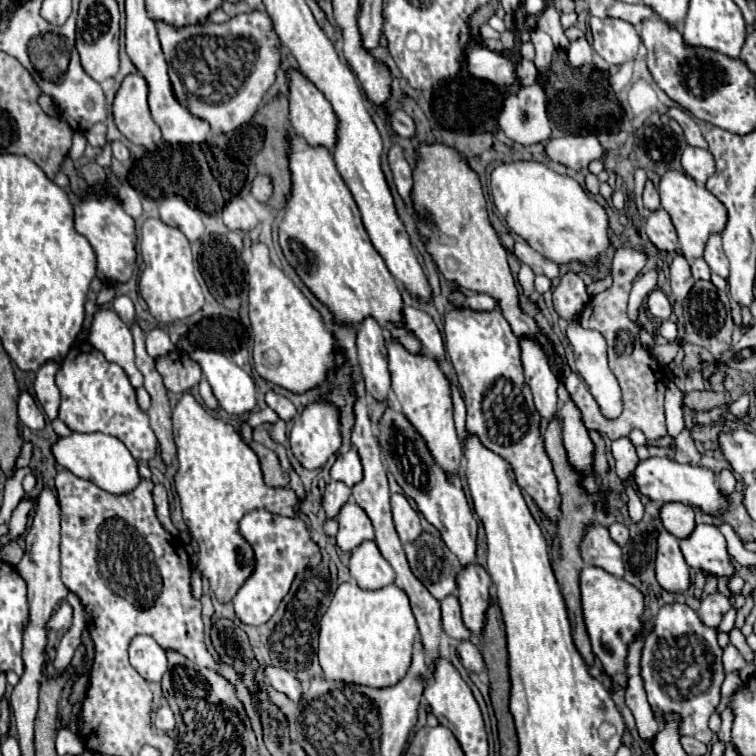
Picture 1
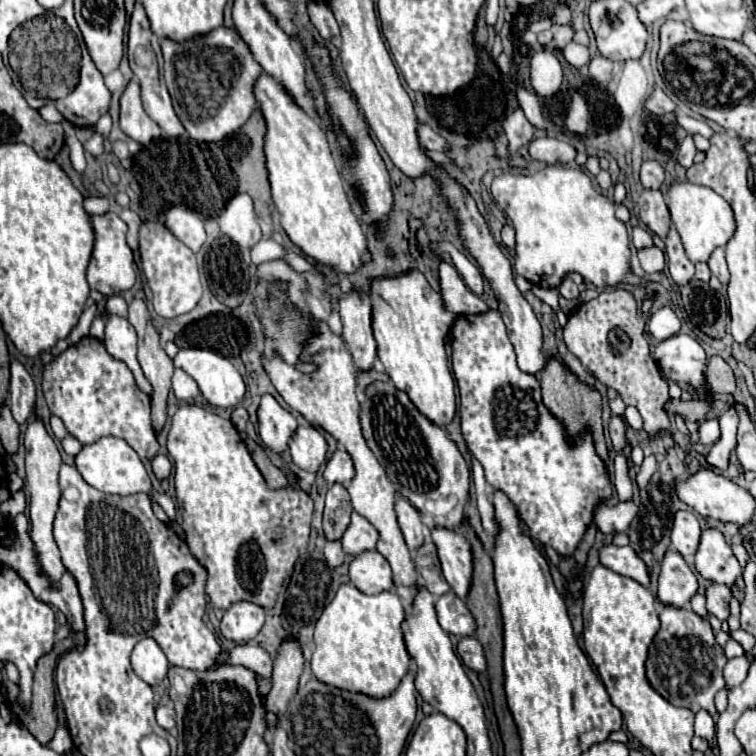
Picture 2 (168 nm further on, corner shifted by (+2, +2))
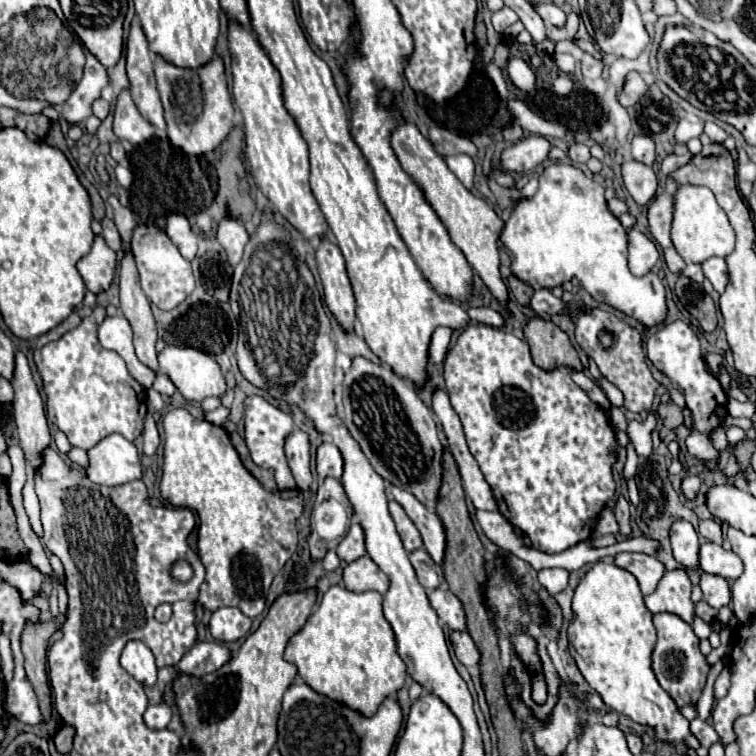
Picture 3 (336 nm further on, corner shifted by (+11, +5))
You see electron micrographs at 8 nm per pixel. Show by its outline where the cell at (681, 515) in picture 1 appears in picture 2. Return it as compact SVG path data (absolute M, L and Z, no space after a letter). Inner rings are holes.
M678 511L672 529L672 549L678 551L682 557L692 557L700 543L700 525L694 513Z

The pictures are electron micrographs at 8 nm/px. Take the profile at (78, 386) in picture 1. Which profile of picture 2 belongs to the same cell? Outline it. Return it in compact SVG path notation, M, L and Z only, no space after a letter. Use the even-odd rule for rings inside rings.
M84 337L46 363L42 369L42 391L52 415L58 415L68 433L80 443L90 445L100 437L112 435L124 439L140 459L152 459L158 453L150 421L150 397L138 389L132 371L126 363L114 359L102 341Z

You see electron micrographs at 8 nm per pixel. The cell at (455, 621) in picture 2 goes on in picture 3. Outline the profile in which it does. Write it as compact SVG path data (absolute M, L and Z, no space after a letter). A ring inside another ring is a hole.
M435 588L433 592L429 592L429 602L431 602L433 610L437 612L437 616L439 616L451 630L467 630L465 612L463 612L461 602L457 600L457 596L453 596L453 592Z

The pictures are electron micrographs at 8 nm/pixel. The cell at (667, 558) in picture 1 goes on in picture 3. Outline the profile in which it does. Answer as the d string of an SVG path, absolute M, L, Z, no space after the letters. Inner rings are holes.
M685 568L665 570L657 590L645 596L645 604L653 614L671 612L691 624L695 616L695 608L691 602L691 580Z

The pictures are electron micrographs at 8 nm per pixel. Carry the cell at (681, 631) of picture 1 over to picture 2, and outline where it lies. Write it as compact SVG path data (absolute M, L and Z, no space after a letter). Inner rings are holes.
M662 607L660 621L662 627L650 645L646 661L646 675L650 685L676 707L686 707L694 713L706 709L710 715L714 715L714 695L726 685L722 669L728 659L722 647L714 641L710 623L700 619L692 609L676 607Z

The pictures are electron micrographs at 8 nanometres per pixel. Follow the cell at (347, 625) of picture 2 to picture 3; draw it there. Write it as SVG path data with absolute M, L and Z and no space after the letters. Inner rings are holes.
M331 586L317 610L305 622L303 630L297 632L285 650L285 660L293 662L299 670L299 676L305 684L309 684L315 692L321 692L337 702L349 704L353 710L359 710L363 716L371 716L379 704L389 696L395 694L405 684L405 662L397 656L395 636L389 622L383 616L381 608L383 596L379 592L351 592L341 586Z

